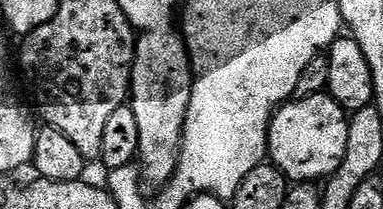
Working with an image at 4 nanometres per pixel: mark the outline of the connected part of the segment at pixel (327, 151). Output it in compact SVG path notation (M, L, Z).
M319 93L303 99L291 98L274 112L274 120L270 122L268 133L268 159L277 167L291 184L313 184L313 179L326 181L340 169L344 161L345 150L348 149L348 133L350 120L348 112L330 94Z

